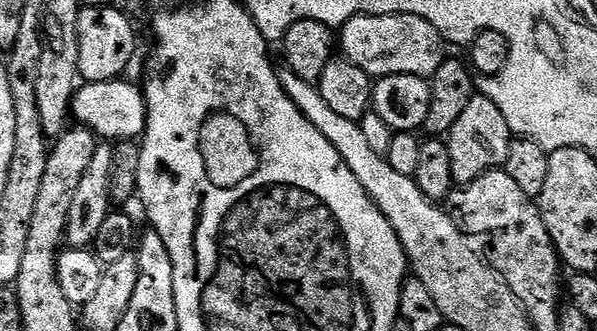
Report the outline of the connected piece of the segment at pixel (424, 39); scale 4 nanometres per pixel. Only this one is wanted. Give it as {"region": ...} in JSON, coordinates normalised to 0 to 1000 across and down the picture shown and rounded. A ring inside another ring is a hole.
{"region":[[[593,48],[570,88],[570,157],[621,236],[690,224],[725,236],[744,178],[735,97],[702,48]]]}

